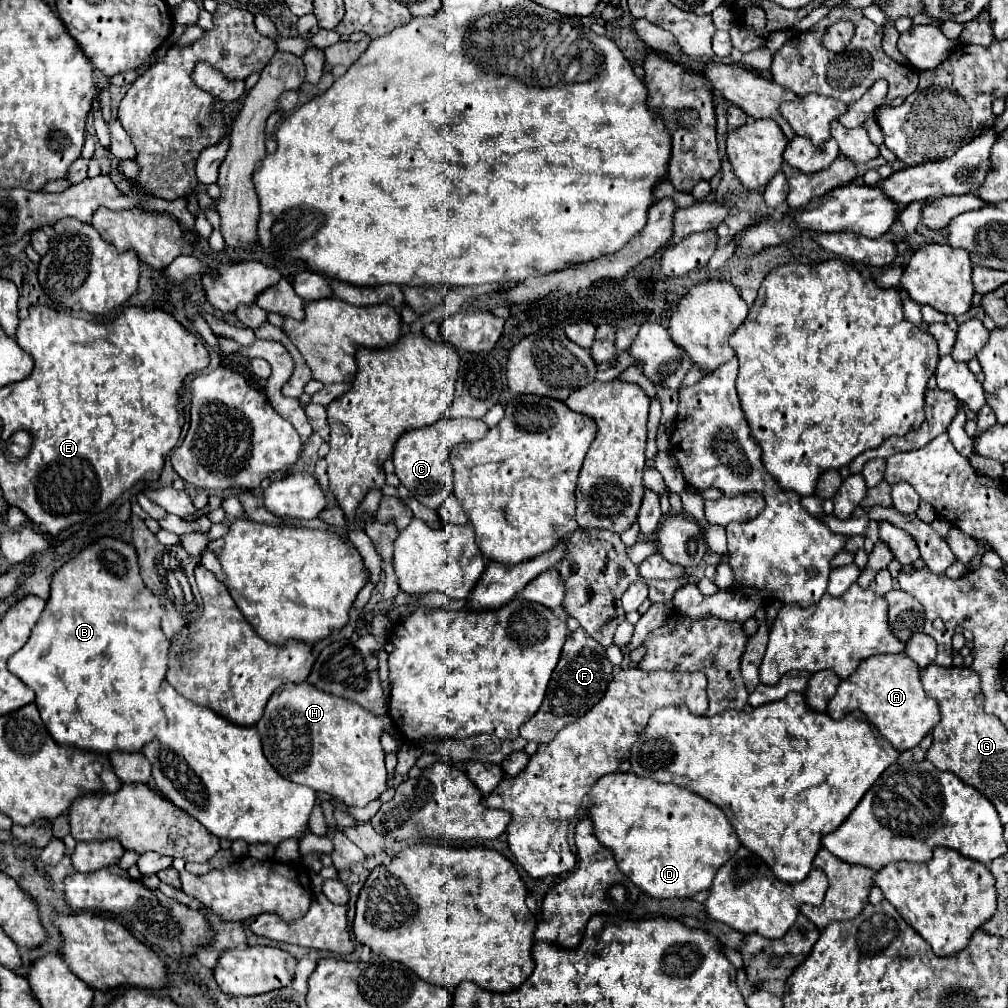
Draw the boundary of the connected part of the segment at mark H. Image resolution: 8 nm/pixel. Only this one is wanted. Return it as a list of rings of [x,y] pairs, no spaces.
[[[309,682],[285,684],[279,696],[277,692],[271,696],[263,718],[255,726],[261,736],[265,758],[283,778],[291,782],[331,794],[347,806],[367,806],[371,800],[377,800],[387,788],[385,754],[379,744],[383,720],[381,716],[373,716],[361,706],[355,706],[355,702],[347,702],[343,698],[335,698],[333,694],[315,690],[315,686]]]

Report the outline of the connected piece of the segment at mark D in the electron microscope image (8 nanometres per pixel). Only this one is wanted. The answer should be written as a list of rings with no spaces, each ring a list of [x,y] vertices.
[[[611,772],[595,782],[587,802],[597,840],[613,852],[619,870],[653,898],[687,898],[701,890],[709,890],[719,866],[741,846],[721,808],[675,784],[661,784],[633,772]]]

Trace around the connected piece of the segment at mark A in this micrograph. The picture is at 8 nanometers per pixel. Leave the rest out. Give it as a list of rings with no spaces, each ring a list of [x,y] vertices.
[[[907,654],[871,656],[859,664],[855,674],[841,680],[837,694],[829,700],[827,714],[841,720],[847,710],[861,710],[897,752],[915,748],[941,720],[937,702],[921,688],[919,668]]]

